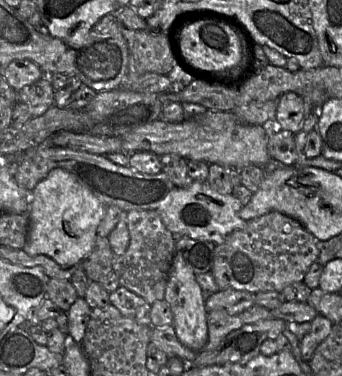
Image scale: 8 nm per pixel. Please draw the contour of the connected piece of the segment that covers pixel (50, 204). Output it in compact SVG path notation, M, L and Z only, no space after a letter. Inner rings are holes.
M54 169L30 192L29 231L23 251L31 256L46 255L60 265L81 264L91 253L97 229L104 216L106 206L71 173Z

